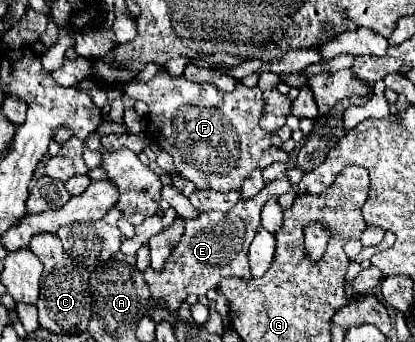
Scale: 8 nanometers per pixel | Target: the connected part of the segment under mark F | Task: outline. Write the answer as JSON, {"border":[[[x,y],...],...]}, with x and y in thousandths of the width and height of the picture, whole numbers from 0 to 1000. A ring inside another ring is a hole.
{"border":[[[386,208],[357,243],[328,231],[294,243],[294,266],[318,289],[352,295],[361,313],[352,348],[361,406],[414,453],[424,500],[477,553],[578,558],[578,535],[612,494],[699,465],[680,436],[660,436],[651,418],[655,395],[622,371],[622,342],[631,342],[636,319],[631,266],[622,254],[598,260],[573,243],[559,272],[545,272],[506,243],[458,243],[443,219],[414,225]]]}

